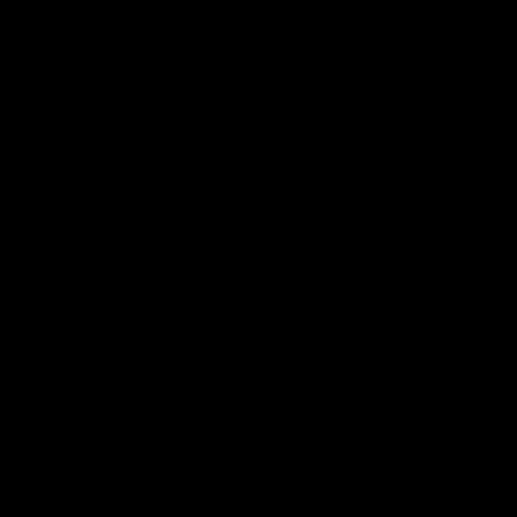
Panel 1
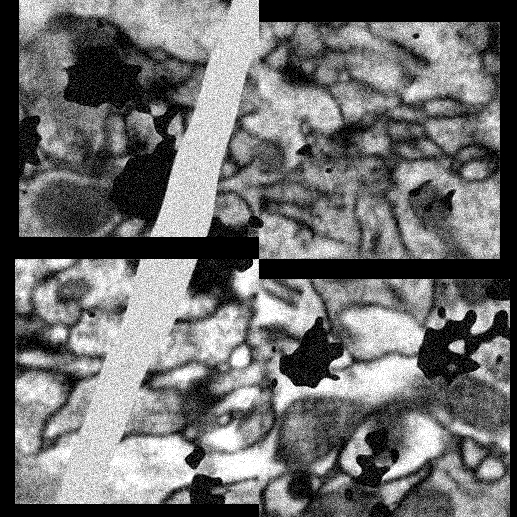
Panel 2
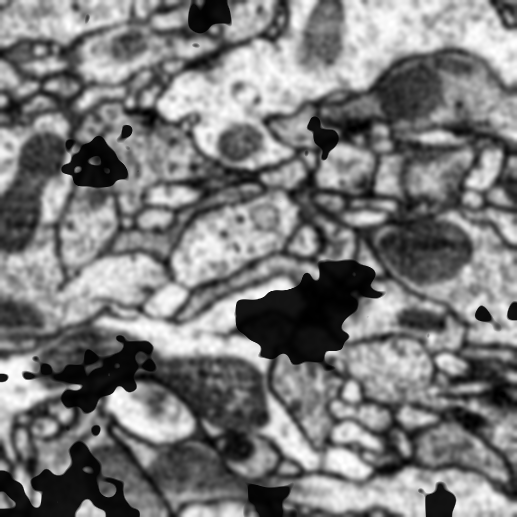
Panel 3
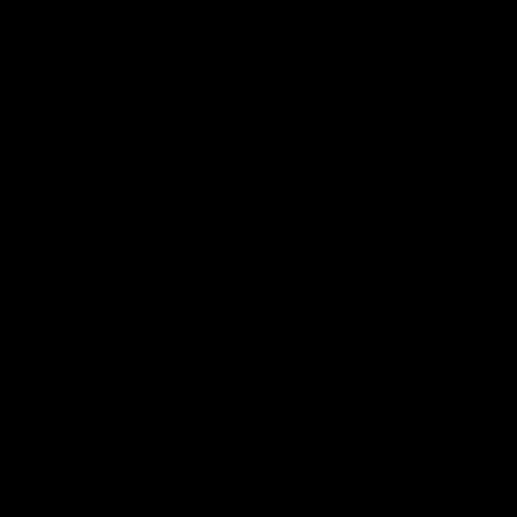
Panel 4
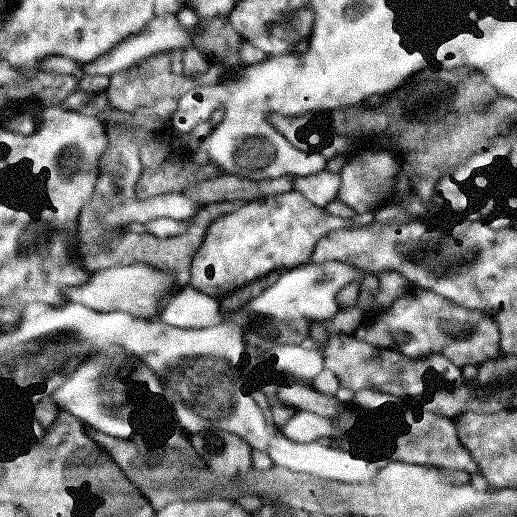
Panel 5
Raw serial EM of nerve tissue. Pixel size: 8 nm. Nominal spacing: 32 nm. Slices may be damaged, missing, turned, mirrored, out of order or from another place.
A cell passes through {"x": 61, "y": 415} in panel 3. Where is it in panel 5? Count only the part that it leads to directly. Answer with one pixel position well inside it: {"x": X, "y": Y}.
{"x": 46, "y": 413}

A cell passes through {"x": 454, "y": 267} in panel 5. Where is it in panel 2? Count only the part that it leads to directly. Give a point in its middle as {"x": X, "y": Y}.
{"x": 39, "y": 221}

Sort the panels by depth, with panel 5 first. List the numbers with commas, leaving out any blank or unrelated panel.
5, 2, 3

